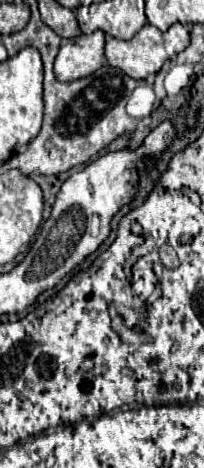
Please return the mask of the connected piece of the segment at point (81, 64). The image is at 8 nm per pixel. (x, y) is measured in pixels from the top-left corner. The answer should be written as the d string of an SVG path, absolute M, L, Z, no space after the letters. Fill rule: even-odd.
M101 30L67 40L55 58L55 76L59 82L71 82L93 74L103 66L105 34Z

